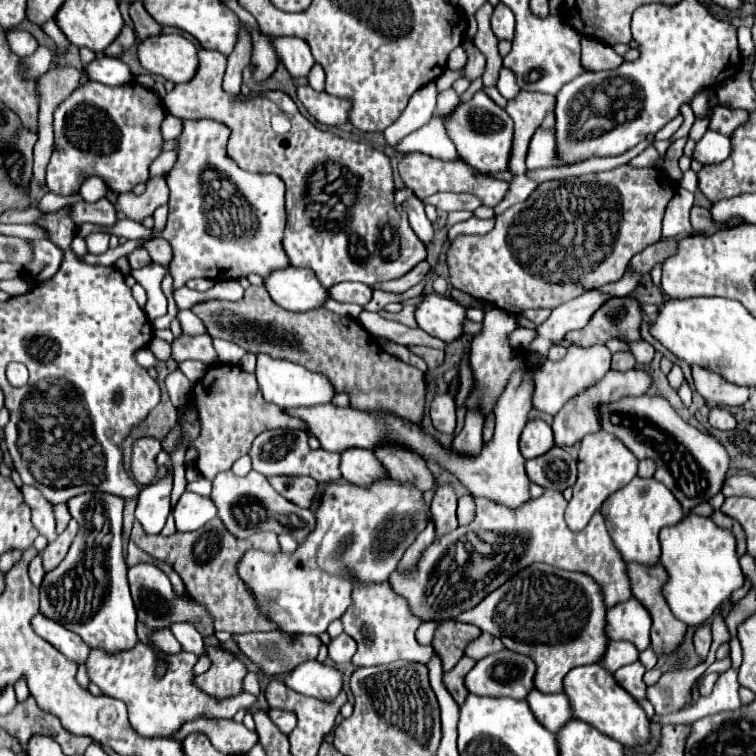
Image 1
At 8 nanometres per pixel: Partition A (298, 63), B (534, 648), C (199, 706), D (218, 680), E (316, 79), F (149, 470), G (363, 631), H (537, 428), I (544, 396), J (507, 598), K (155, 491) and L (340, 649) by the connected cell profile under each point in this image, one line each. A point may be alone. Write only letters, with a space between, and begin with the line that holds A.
A
B J
C
D
E
F
G
H
I
K
L

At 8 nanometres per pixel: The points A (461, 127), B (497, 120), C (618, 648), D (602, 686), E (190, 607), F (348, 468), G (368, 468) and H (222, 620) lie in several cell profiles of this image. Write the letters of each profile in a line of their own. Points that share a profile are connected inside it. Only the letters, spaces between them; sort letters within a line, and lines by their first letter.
A B
C
D
E
F G
H

